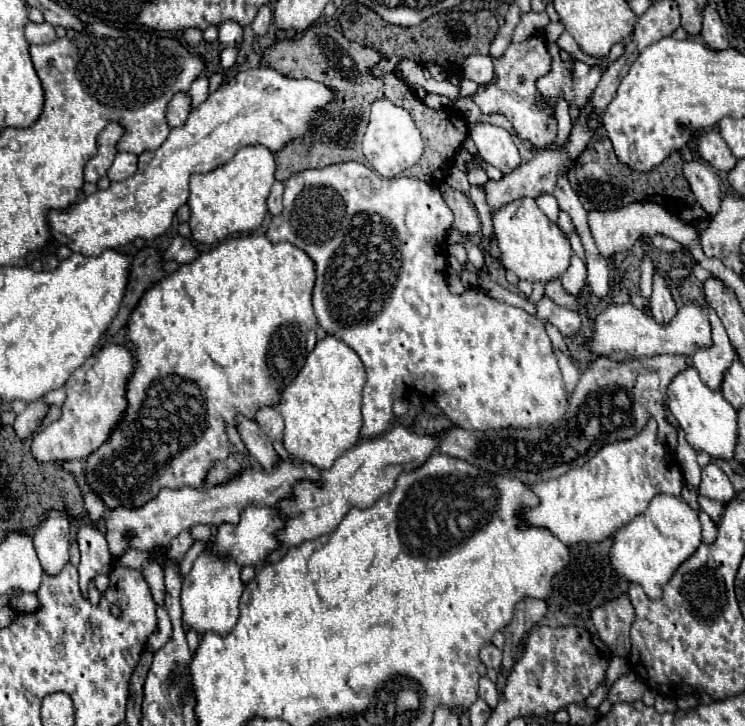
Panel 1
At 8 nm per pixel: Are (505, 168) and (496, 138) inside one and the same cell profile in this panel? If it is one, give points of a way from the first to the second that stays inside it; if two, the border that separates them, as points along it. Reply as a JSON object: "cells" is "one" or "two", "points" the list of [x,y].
{"cells":"one","points":[[504,168]]}

